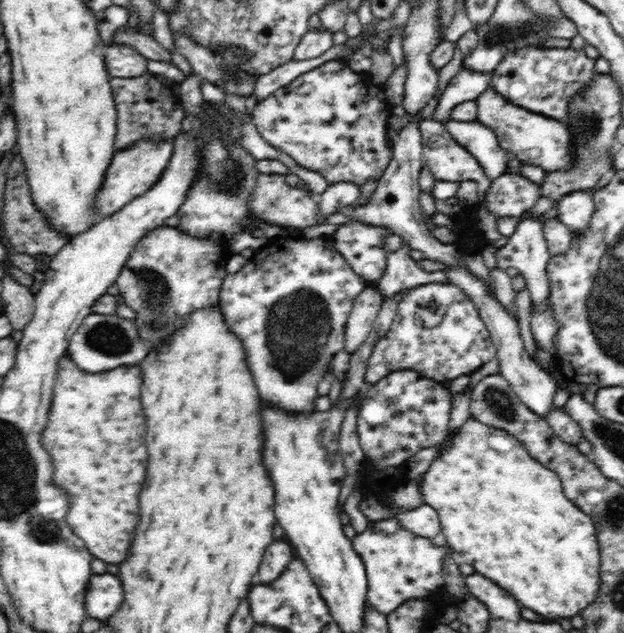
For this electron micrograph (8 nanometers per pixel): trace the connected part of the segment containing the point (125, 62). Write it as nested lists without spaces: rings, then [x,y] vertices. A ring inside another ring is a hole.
[[[109,45],[104,52],[110,78],[135,78],[146,72],[147,58],[127,45]]]

